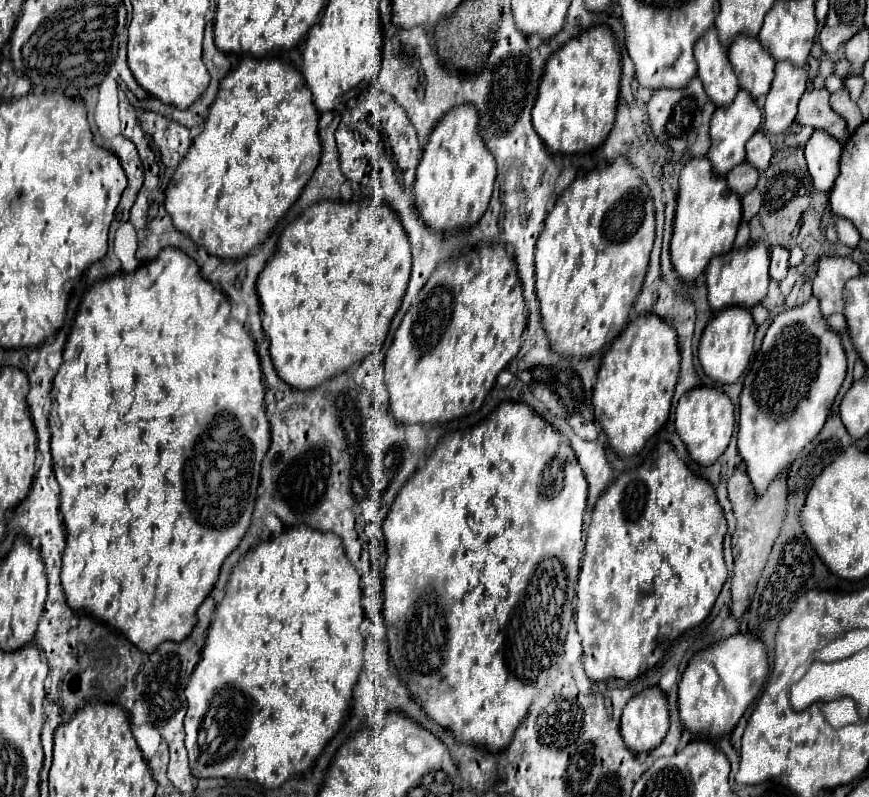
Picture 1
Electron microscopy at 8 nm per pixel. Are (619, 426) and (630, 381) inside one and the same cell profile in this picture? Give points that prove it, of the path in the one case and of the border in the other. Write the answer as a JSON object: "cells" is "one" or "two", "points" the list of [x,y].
{"cells":"one","points":[[632,405]]}

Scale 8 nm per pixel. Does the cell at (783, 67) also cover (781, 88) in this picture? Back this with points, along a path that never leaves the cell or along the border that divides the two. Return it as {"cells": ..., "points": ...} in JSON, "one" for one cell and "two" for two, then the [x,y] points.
{"cells":"one","points":[[781,78]]}

